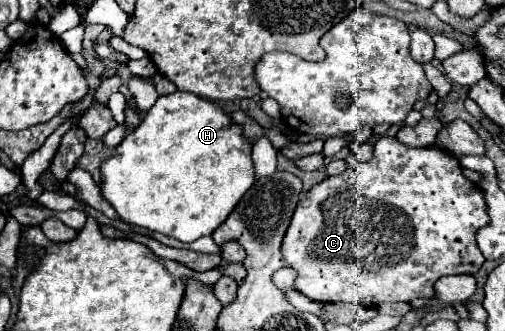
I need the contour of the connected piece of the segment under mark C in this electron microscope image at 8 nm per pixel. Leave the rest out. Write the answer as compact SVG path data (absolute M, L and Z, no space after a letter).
M380 137L370 161L364 163L350 155L344 173L326 177L298 201L282 241L282 255L286 265L298 273L294 289L310 301L346 301L374 307L384 301L432 297L434 283L444 275L474 275L484 263L474 233L486 223L482 193L462 175L456 157L436 147L412 149L396 137Z

